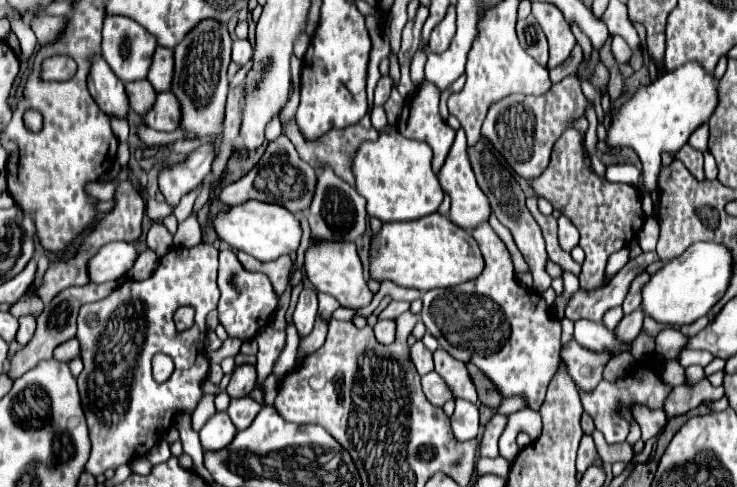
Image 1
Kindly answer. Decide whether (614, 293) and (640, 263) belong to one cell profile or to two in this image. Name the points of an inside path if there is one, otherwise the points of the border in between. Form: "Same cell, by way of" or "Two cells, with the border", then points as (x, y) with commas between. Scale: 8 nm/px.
Same cell, by way of (626, 279)

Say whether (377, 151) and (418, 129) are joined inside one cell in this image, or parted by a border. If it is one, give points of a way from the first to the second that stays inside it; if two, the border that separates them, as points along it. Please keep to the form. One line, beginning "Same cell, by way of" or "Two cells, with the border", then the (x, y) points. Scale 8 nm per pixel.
Two cells, with the border (395, 126), (409, 140), (426, 142), (431, 147), (433, 151), (432, 167), (435, 174), (438, 175)

